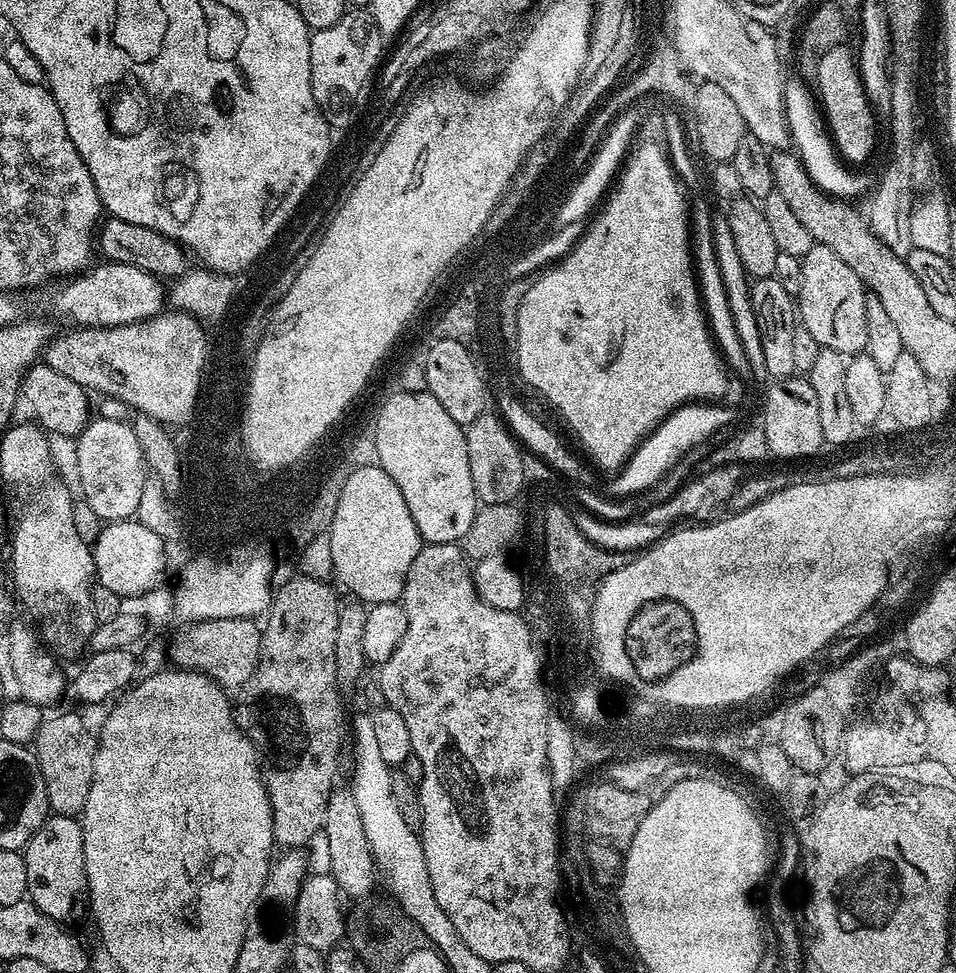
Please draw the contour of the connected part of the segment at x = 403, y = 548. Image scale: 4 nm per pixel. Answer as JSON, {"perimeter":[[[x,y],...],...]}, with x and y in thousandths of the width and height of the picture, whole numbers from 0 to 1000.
{"perimeter":[[[384,478],[366,487],[357,506],[359,514],[351,526],[350,542],[341,551],[347,571],[346,587],[351,587],[353,594],[382,622],[417,618],[441,556],[416,495],[402,481]]]}

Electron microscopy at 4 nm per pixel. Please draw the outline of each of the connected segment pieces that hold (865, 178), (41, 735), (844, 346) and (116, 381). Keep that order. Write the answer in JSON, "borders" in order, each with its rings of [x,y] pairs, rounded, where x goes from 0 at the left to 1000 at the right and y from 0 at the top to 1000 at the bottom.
{"borders":[[[[835,78],[825,79],[820,85],[820,108],[822,109],[825,143],[844,179],[857,194],[869,202],[894,206],[893,203],[904,197],[905,199],[909,198],[915,192],[915,180],[900,177],[904,175],[893,176],[880,164],[878,157],[873,154],[873,149],[869,145],[869,139],[865,134],[864,125],[850,94],[847,90],[845,92],[844,89],[846,90],[846,87]]],[[[75,732],[64,736],[51,735],[38,752],[36,772],[44,800],[48,804],[51,831],[60,839],[83,840],[90,828],[90,816],[94,816],[94,804],[98,800],[98,779],[101,757],[92,744]]],[[[850,250],[849,255],[838,266],[839,282],[837,283],[837,297],[832,302],[833,319],[836,332],[845,340],[847,347],[856,351],[859,358],[867,358],[885,368],[903,363],[908,357],[906,347],[906,297],[904,291],[868,257],[868,253]]],[[[172,319],[165,325],[158,325],[156,329],[118,337],[84,335],[75,339],[79,341],[71,341],[68,345],[60,344],[51,349],[44,363],[44,370],[56,380],[61,380],[61,384],[69,384],[73,393],[82,393],[82,397],[90,401],[96,402],[97,399],[106,408],[127,411],[135,420],[156,427],[172,438],[192,436],[205,419],[209,385],[213,382],[213,361],[217,360],[218,354],[213,350],[213,341],[209,337],[212,337],[210,330],[204,325],[183,319]]]]}

